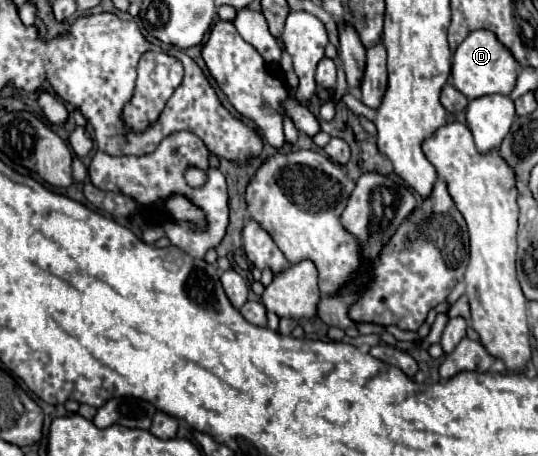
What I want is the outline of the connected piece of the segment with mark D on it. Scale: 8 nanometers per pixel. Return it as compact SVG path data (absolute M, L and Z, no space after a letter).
M479 29L469 33L469 37L457 47L451 65L451 81L455 89L459 89L469 99L477 99L491 93L509 95L515 87L519 69L519 61L511 57L511 51L495 37L495 33L491 33L489 29Z

